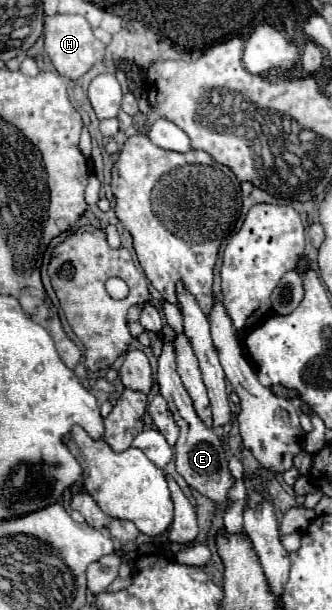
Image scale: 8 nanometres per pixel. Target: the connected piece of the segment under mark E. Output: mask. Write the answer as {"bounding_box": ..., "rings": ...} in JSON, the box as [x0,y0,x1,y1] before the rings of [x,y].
{"bounding_box":[157,342,235,510],"rings":[[[167,342],[163,346],[163,352],[159,356],[159,372],[157,372],[157,382],[159,382],[159,390],[161,396],[167,400],[169,410],[179,426],[179,440],[175,444],[175,460],[177,460],[177,472],[187,480],[187,484],[191,488],[195,488],[197,492],[201,492],[203,496],[211,498],[221,510],[225,510],[229,506],[229,490],[235,484],[235,478],[229,472],[229,462],[223,450],[221,440],[215,436],[215,432],[211,428],[207,428],[201,418],[195,414],[191,398],[187,394],[187,390],[183,388],[183,382],[177,374],[177,366],[175,366],[175,348],[171,346],[171,342]]]}

